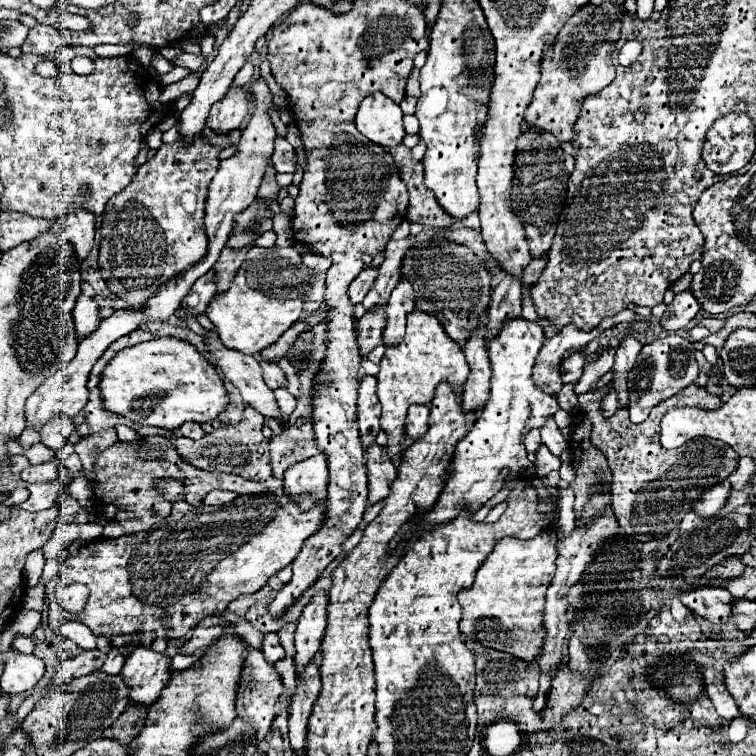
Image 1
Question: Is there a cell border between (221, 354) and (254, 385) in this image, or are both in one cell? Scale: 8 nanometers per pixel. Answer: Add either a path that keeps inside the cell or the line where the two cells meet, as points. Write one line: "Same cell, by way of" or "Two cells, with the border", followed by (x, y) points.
Same cell, by way of (240, 370)

